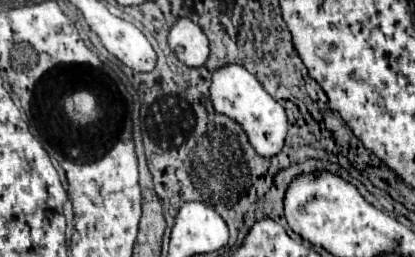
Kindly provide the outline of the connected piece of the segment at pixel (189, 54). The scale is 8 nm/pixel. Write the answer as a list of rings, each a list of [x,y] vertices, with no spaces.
[[[178,19],[168,33],[168,45],[188,67],[200,67],[208,59],[208,39],[190,19]]]

